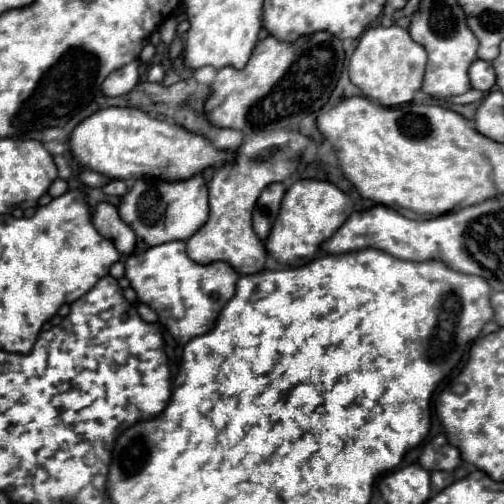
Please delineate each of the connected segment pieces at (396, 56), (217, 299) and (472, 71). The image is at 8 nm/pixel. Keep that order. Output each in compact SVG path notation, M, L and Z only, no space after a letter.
M372 27L368 29L350 59L350 81L370 99L376 99L384 107L396 107L410 103L416 91L422 87L426 67L426 49L414 43L406 29L392 27Z
M170 241L146 249L140 255L130 255L126 259L126 279L136 291L138 301L146 303L158 313L162 325L175 334L176 342L184 346L194 335L210 331L218 311L232 299L234 283L238 273L226 263L198 265L186 255L184 241Z
M476 59L470 65L468 75L470 75L472 89L478 89L478 91L490 91L494 87L494 83L496 83L494 67L488 61L482 61L482 59Z

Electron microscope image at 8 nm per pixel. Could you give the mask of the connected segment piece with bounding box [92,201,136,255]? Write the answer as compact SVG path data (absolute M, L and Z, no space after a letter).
M98 203L92 215L92 223L100 235L110 239L121 254L130 255L136 247L136 235L126 223L122 223L118 209L112 203Z

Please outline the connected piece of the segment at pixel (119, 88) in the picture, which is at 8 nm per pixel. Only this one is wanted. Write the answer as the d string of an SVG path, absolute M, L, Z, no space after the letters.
M134 59L132 63L120 67L118 71L112 71L106 77L104 85L102 85L104 95L108 95L108 97L120 97L120 95L130 93L136 87L138 77L140 77L138 67L140 67L140 59Z

